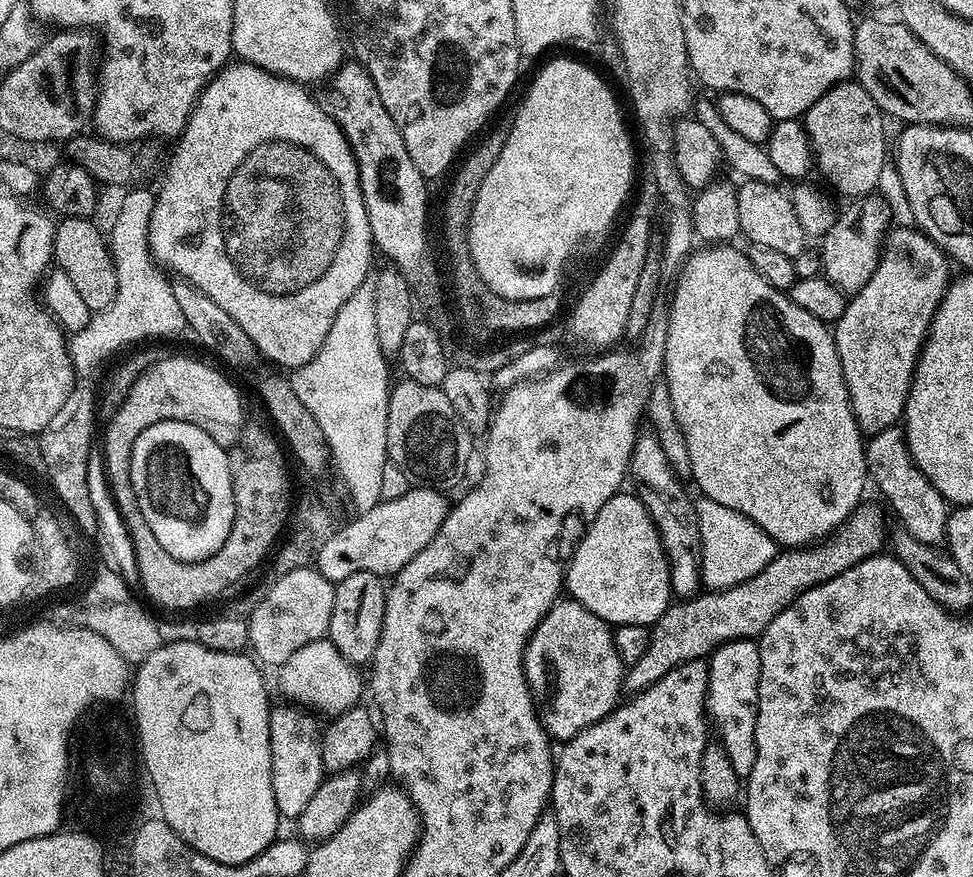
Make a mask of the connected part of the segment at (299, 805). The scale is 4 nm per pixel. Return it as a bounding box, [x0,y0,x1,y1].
[268,706,326,818]

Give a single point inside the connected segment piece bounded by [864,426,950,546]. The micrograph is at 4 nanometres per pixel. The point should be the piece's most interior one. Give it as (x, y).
(922, 510)

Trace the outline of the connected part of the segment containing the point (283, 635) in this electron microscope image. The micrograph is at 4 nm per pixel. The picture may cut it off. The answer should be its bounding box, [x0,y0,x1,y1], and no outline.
[247,566,336,666]

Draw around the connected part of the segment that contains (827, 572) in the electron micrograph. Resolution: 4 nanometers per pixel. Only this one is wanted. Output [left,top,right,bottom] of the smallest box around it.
[624,503,890,694]

